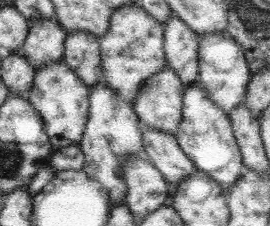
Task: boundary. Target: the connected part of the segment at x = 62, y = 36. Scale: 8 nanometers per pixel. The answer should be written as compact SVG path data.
M41 17L30 24L27 37L18 49L37 68L62 60L68 32L56 18Z

